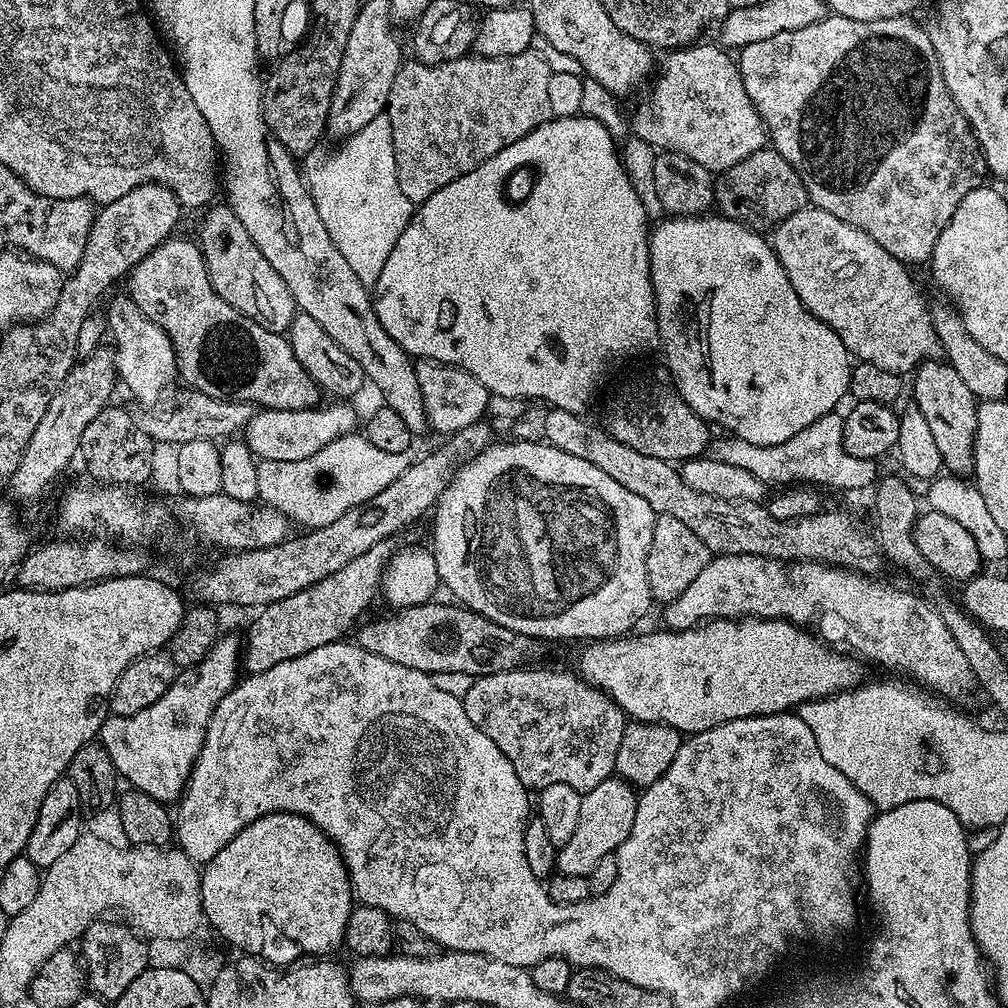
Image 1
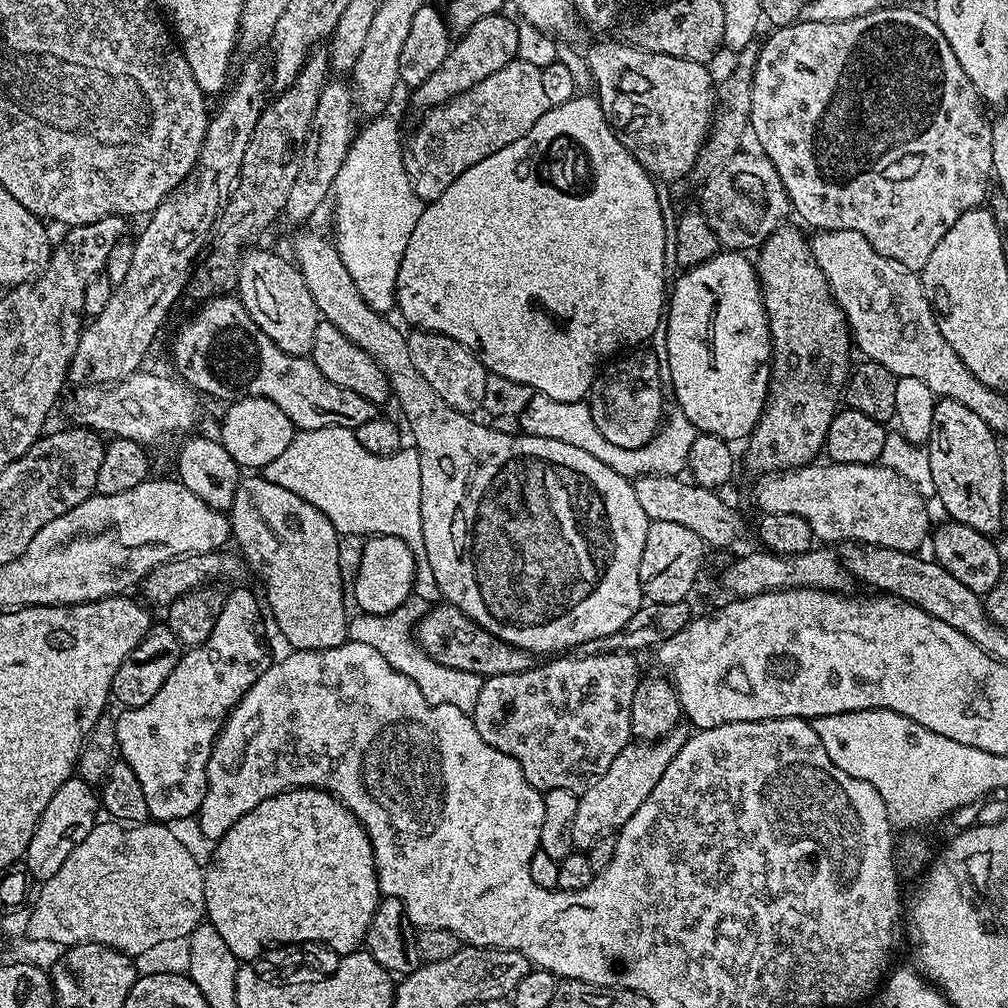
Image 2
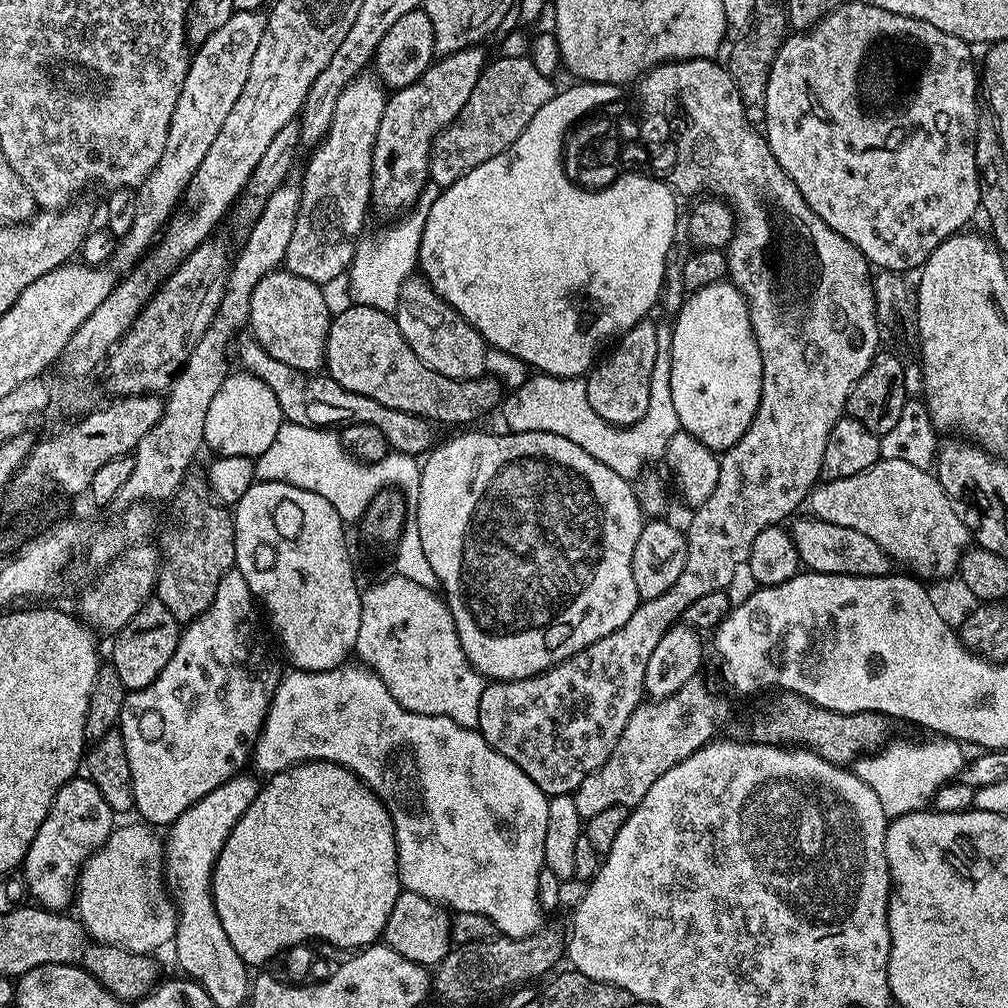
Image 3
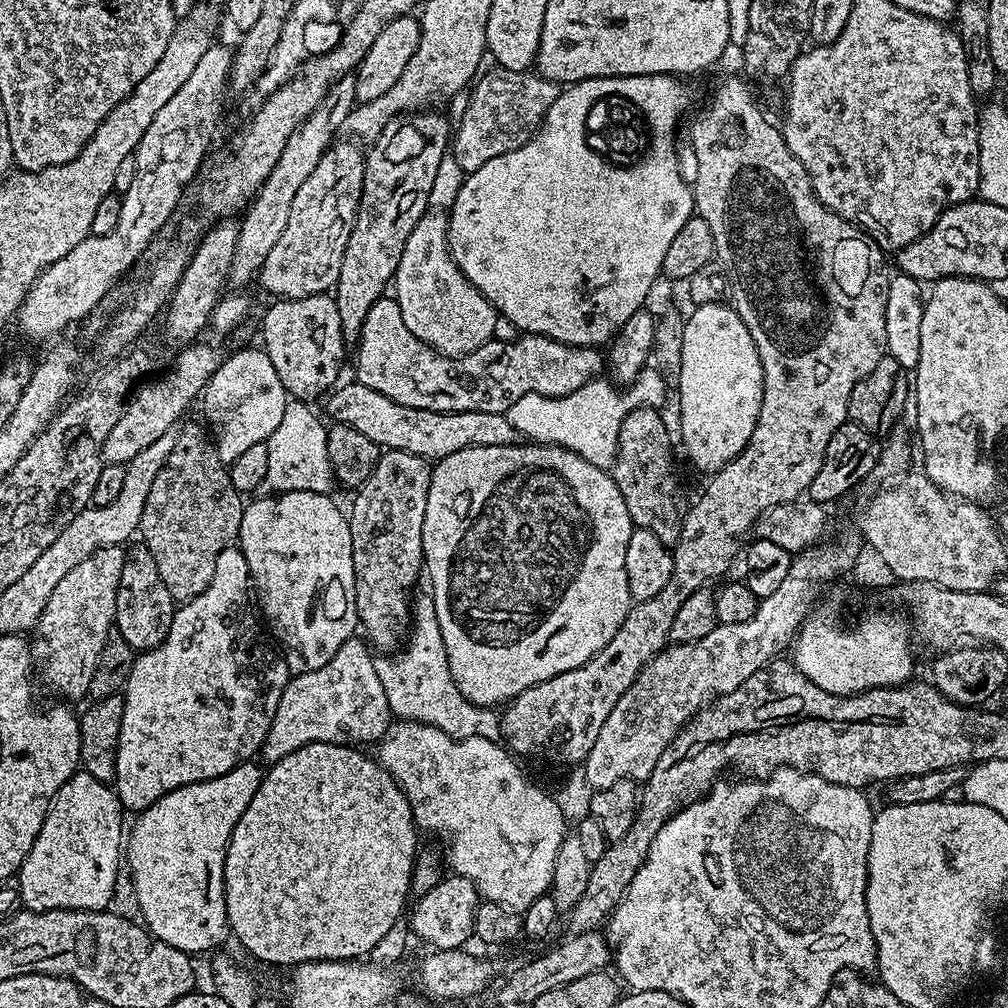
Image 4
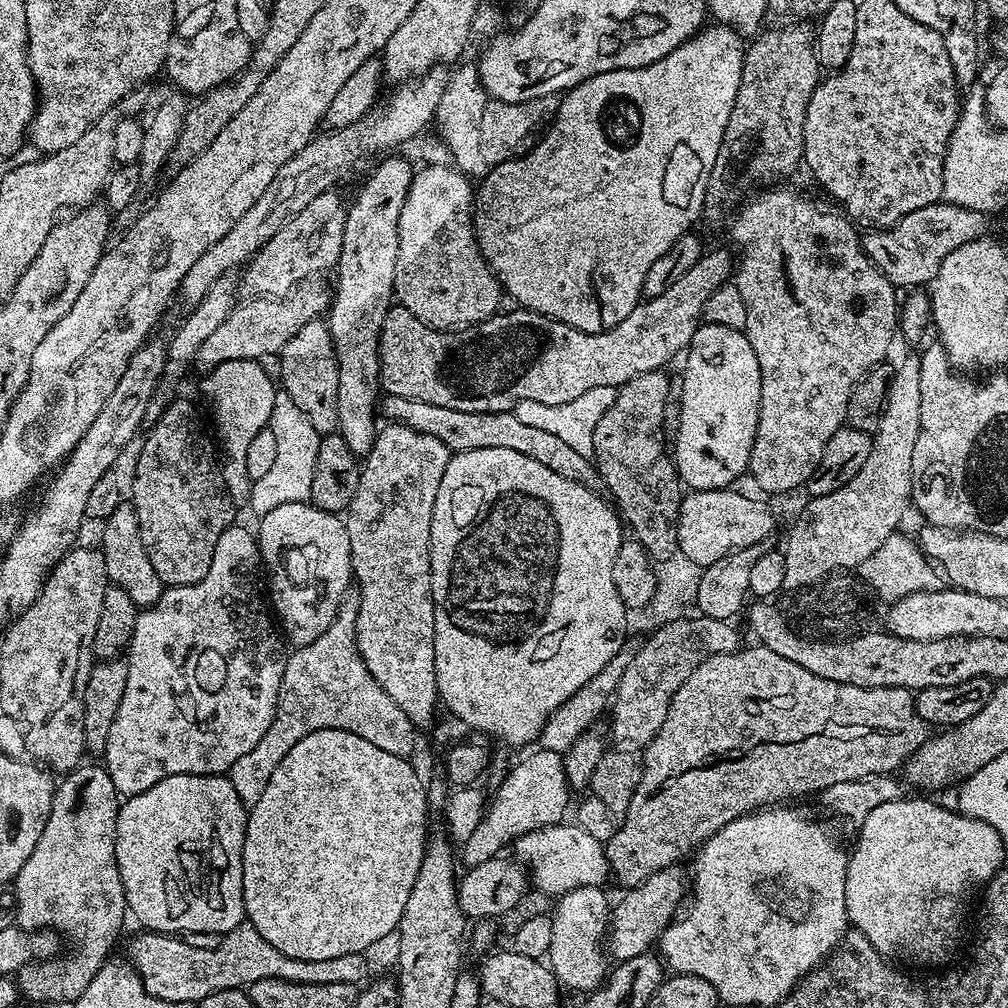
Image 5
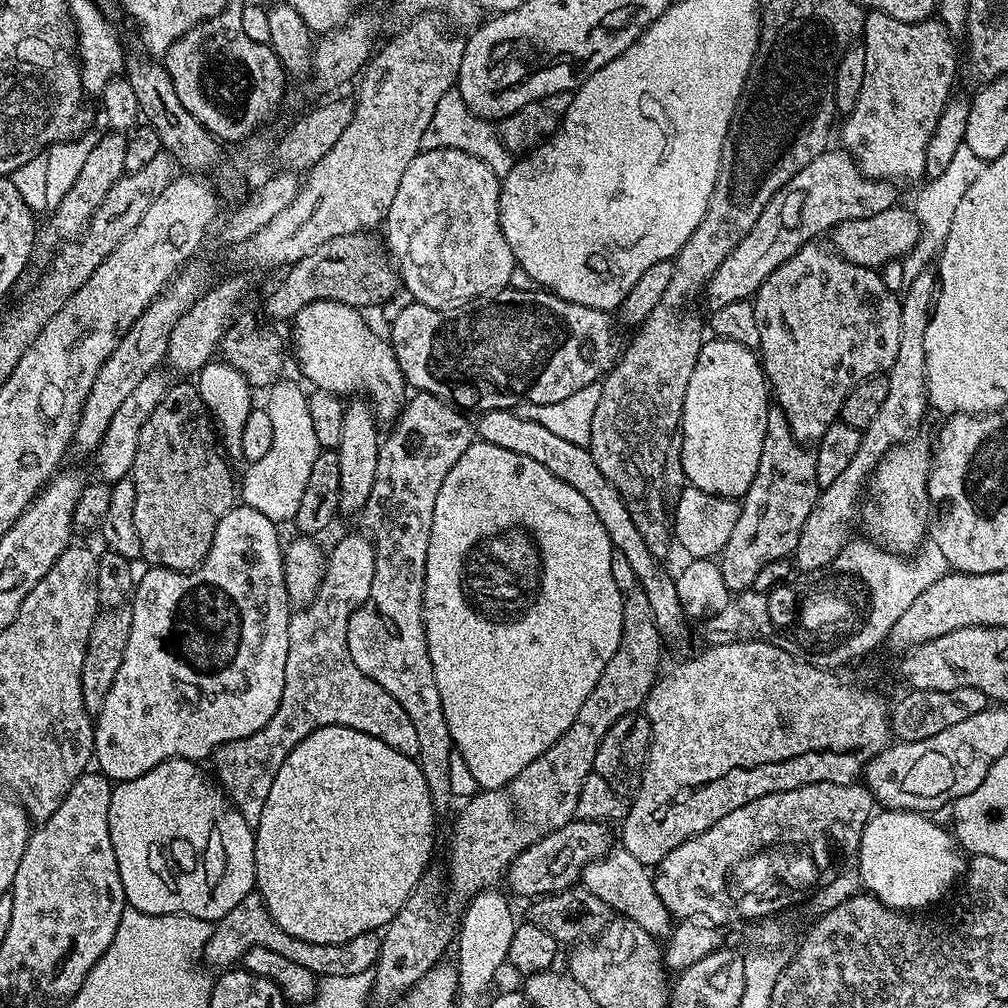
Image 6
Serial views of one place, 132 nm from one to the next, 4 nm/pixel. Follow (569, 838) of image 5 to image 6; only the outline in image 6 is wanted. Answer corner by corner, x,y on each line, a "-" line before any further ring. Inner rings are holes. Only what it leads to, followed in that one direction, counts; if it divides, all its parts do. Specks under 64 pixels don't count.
623,848
613,849
602,859
595,860
584,868
580,880
582,886
590,890
596,898
606,902
608,908
627,920
637,922
651,936
664,938
671,933
674,920
657,894
651,869
639,862
629,851

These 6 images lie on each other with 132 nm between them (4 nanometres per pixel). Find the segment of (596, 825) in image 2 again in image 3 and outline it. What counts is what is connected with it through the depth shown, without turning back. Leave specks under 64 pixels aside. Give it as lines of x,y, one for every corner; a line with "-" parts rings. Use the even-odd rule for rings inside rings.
702,680
686,682
686,686
670,694
670,698
641,702
634,714
630,714
626,730
622,730
622,738
618,738
618,746
614,746
614,754
571,793
581,821
587,822
594,814
610,810
610,806
635,808
646,790
650,790
666,770
690,758
690,754
717,735
716,719
727,714
728,704
722,697
715,696

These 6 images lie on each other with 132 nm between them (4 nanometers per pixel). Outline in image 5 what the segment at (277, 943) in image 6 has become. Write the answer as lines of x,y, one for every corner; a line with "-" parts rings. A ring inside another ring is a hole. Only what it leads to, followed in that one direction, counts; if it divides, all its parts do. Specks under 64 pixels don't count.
247,922
239,924
234,930
223,933
219,937
218,943
212,948
190,946
187,939
177,938
172,934
161,934
147,930
140,930
137,933
137,936
128,944
127,963
135,968
136,973
140,975
142,986
151,996
166,1002
178,1002
181,1006
195,1005
196,1001
222,990
247,989
248,985
258,982
262,978
278,978
299,984
342,982
343,984
359,985
360,979
368,972
368,964
364,961
366,956
362,952
341,954
338,958
322,958
322,962
310,962
302,958
286,958
286,954
282,954
282,950
274,950
274,946
270,946
270,942
266,942
266,938
262,938
262,934
258,934
258,930
254,930
254,926

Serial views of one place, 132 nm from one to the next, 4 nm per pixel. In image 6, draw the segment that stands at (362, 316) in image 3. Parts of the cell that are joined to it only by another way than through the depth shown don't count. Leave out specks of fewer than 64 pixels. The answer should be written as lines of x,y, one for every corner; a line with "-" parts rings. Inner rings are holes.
826,150
818,154
818,158
810,162
810,166
798,170
798,174
794,174
794,178
790,178
790,182
786,182
786,186
782,186
782,190
778,190
778,194
774,194
770,202
766,202
766,210
758,214
758,222
754,222
750,234
746,234
746,238
742,238
742,242
738,242
738,246
734,246
734,250
726,254
726,262
722,262
722,266
718,266
718,270
714,270
708,280
706,293
708,292
709,309
721,308
739,300
752,300
762,282
766,282
766,278
770,278
770,274
778,270
778,266
782,266
782,262
786,262
803,244
813,243
814,238
823,237
820,235
824,231
825,235
842,222
854,218
871,218
897,203
897,185
887,180
872,180
861,172
847,151
832,151
-
516,286
501,290
487,298
469,300
463,304
451,308
431,308
425,304
408,302
408,305
397,314
392,320
392,336
390,343
394,354
398,358
398,366
402,370
405,381
413,384
416,392
429,392
438,397
439,400
446,400
449,404
461,409
476,408
477,413
493,412
499,408
514,410
520,404
545,404
546,402
562,402
562,398
570,398
570,394
582,390
582,386
590,386
597,383
616,363
618,359
618,348
612,341
608,332
596,332
596,320
598,314
590,306
578,306
574,302
566,302
558,298
553,292
547,290
532,290
536,292
519,292

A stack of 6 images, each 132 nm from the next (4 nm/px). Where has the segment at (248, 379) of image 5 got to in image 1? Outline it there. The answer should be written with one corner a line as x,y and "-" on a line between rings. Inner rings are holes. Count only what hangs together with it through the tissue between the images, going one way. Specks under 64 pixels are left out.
325,403
323,406
307,408
306,410
274,410
273,408
266,408
257,411
253,413
248,425
244,427
242,439
257,461
298,462
302,458
310,458
310,454
318,454
318,450
322,450
322,446
330,446
330,442
355,433
358,428
358,420
356,424
356,412
348,405
351,403
328,403
332,404
326,405
327,403

